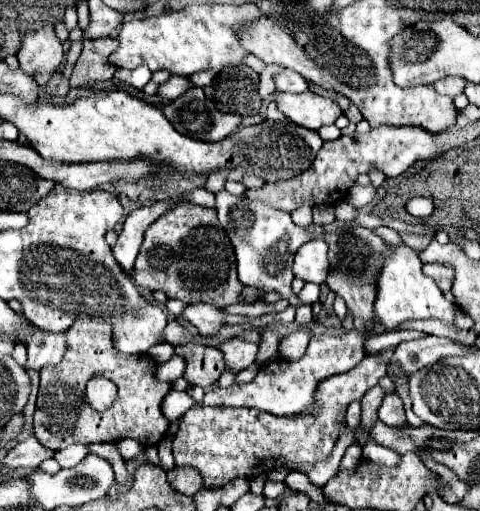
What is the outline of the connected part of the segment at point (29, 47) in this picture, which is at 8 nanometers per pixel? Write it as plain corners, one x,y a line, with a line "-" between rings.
55,27
31,29
21,37
21,47
17,53
19,67
29,73
55,73
63,63
63,43
59,41

